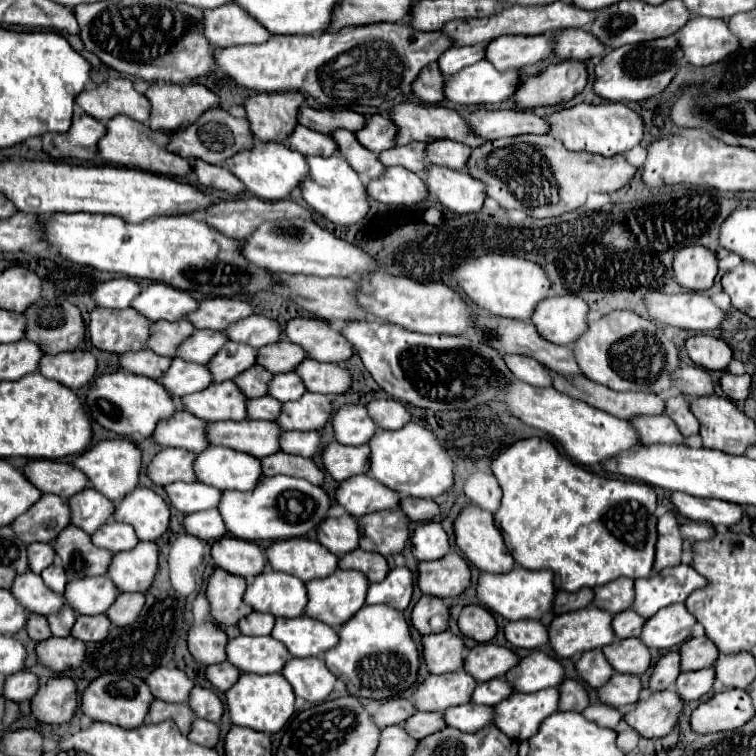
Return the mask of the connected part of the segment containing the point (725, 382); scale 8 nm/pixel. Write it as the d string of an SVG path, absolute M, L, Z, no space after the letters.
M725 372L721 376L719 384L721 384L721 390L725 392L725 396L731 400L745 400L751 392L751 376L749 374L735 376L735 374Z

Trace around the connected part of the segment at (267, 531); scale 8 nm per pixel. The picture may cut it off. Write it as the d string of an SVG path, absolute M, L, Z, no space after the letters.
M271 476L261 478L259 486L249 492L225 490L217 506L227 532L241 540L285 540L295 536L305 536L315 530L329 510L329 496L323 488L309 484L301 478L291 476Z

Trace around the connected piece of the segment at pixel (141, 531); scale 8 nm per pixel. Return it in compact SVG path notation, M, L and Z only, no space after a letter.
M135 488L113 512L115 522L131 524L139 540L157 540L169 528L169 506L151 488Z

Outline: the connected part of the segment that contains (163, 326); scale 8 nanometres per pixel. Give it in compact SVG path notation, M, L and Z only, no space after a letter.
M181 318L179 322L151 322L151 338L147 340L147 348L151 348L159 356L175 356L177 346L193 334L193 326L189 320Z

